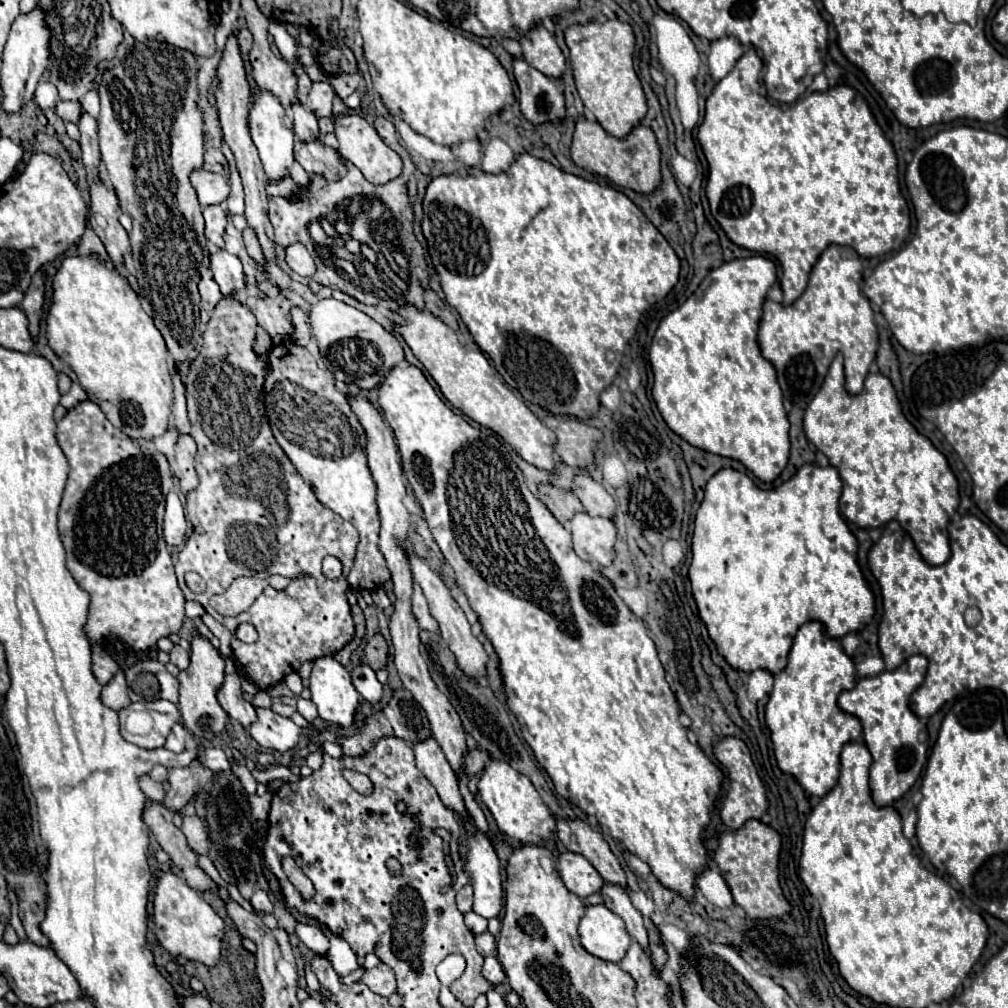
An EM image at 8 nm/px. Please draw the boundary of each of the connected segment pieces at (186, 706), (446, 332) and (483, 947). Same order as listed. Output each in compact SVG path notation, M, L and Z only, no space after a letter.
M196 637L192 641L192 663L186 671L178 675L179 685L179 710L182 715L184 727L194 733L202 741L212 741L218 737L228 725L228 713L218 703L218 689L224 683L224 661L218 649L204 637Z
M402 307L396 311L404 323L398 323L396 325L396 331L404 337L404 341L410 345L410 349L414 351L414 355L424 363L424 367L430 371L430 375L434 377L434 381L438 383L442 395L456 407L460 409L464 415L468 415L472 421L480 423L482 427L488 427L492 429L494 433L498 433L502 439L506 439L514 451L530 465L538 467L538 469L544 469L544 471L550 471L550 473L556 473L556 463L558 463L558 457L554 461L554 445L556 445L556 433L552 429L548 429L528 407L524 401L520 401L512 389L504 383L504 379L492 369L492 365L488 363L488 359L480 353L480 351L468 351L464 347L460 347L458 343L458 335L446 327L438 317L434 317L430 311L418 311L416 307Z
M484 931L476 937L476 949L480 955L488 957L488 955L494 955L496 953L496 937L490 933L490 931Z

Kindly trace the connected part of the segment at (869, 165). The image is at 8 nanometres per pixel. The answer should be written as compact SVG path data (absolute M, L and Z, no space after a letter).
M748 49L736 67L714 85L706 99L698 141L710 165L706 195L714 219L736 245L770 253L780 261L784 305L790 305L806 289L810 269L828 245L850 245L862 257L900 249L910 233L910 209L900 191L896 151L856 89L836 85L780 107L760 95L760 71L762 59Z

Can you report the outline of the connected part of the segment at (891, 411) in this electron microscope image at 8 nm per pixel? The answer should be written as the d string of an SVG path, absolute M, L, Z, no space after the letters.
M836 355L822 389L808 405L804 415L806 437L820 449L830 465L834 465L842 479L839 507L842 515L858 527L882 527L896 519L904 527L912 523L912 539L930 565L942 565L950 557L948 521L958 509L958 479L954 477L946 457L932 445L932 441L916 431L916 427L904 417L892 381L882 373L870 373L866 377L864 391L850 395L844 387L842 355Z

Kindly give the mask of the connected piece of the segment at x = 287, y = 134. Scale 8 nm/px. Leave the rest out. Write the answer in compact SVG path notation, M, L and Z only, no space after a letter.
M260 91L258 95L254 95L254 105L250 111L250 135L252 141L260 153L266 177L270 183L280 183L284 177L290 175L290 167L294 163L294 131L292 131L292 119L288 109L284 109L278 99L274 99L274 95L270 95L268 91Z

